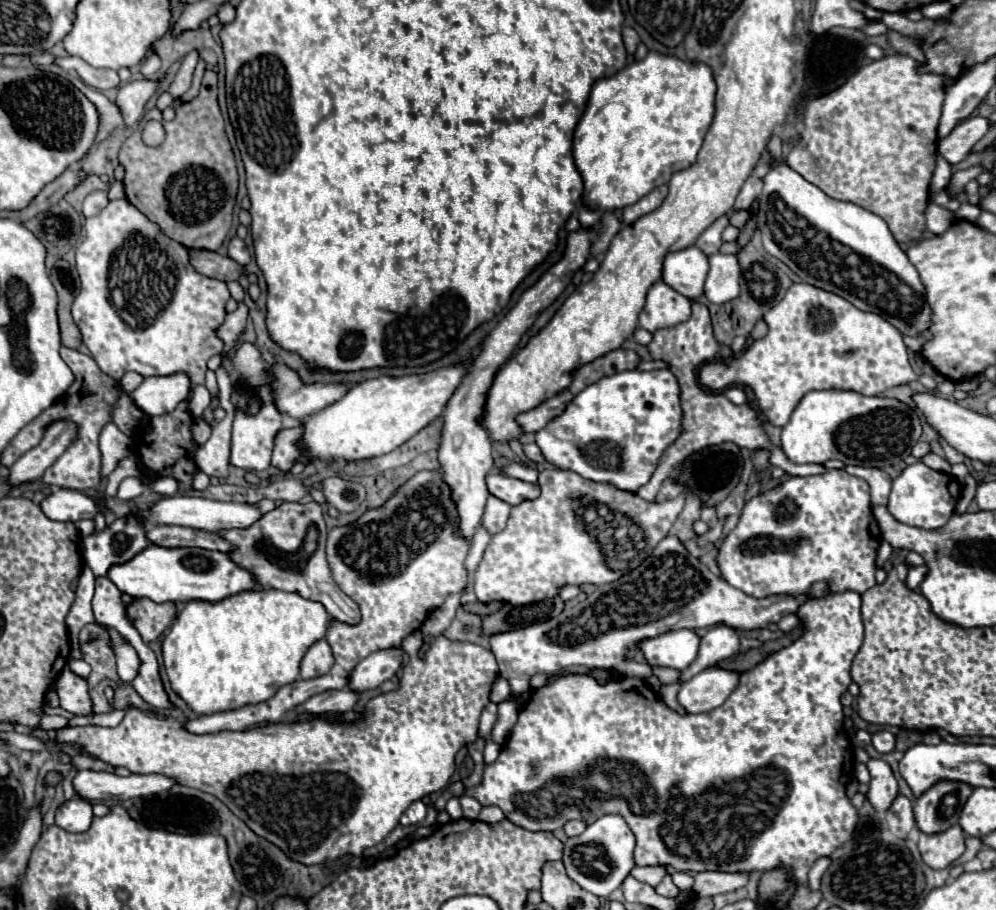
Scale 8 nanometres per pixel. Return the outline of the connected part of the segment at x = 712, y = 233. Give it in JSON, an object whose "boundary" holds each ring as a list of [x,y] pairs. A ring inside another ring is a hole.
{"boundary":[[[728,216],[718,218],[712,226],[708,226],[708,228],[700,234],[696,246],[698,246],[702,252],[706,252],[706,256],[716,254],[716,252],[720,250],[720,246],[722,246],[722,230],[724,230],[726,226],[728,226]]]}

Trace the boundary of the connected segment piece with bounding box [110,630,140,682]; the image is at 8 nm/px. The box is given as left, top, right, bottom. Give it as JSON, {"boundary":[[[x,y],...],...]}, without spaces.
{"boundary":[[[110,630],[110,634],[112,634],[112,642],[114,642],[114,652],[118,658],[118,674],[124,674],[124,682],[130,682],[138,672],[140,658],[130,644],[122,642],[122,638],[116,630]]]}

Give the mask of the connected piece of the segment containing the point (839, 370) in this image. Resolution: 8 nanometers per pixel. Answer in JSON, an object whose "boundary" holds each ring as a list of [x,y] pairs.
{"boundary":[[[806,282],[792,284],[782,302],[778,302],[770,312],[764,314],[764,322],[768,324],[768,334],[762,340],[752,342],[752,346],[746,348],[742,356],[730,362],[704,364],[698,380],[710,390],[724,390],[732,384],[750,386],[758,398],[760,412],[764,414],[766,422],[774,426],[784,426],[790,420],[790,414],[798,406],[800,398],[810,390],[846,388],[856,390],[864,396],[878,396],[890,388],[918,380],[912,370],[902,334],[892,324],[886,324],[886,320],[882,320],[878,314],[862,312],[848,300],[832,292],[814,288]]]}

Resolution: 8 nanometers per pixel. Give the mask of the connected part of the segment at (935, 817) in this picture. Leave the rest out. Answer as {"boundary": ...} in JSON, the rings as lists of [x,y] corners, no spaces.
{"boundary":[[[936,782],[914,804],[916,826],[926,834],[934,834],[958,824],[958,816],[972,790],[974,788],[966,782]]]}

